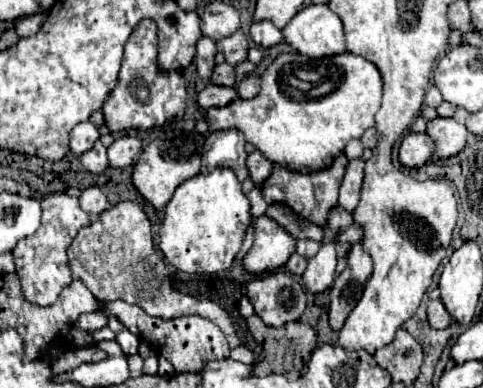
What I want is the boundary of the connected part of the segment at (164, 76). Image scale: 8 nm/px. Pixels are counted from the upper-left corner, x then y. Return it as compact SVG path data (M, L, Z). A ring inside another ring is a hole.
M148 18L140 20L130 34L124 46L124 58L116 88L110 98L104 102L102 112L106 126L110 132L142 128L148 130L152 126L162 126L170 118L180 118L186 108L186 84L180 72L160 72L156 64L158 52L158 28L156 22L148 22Z

